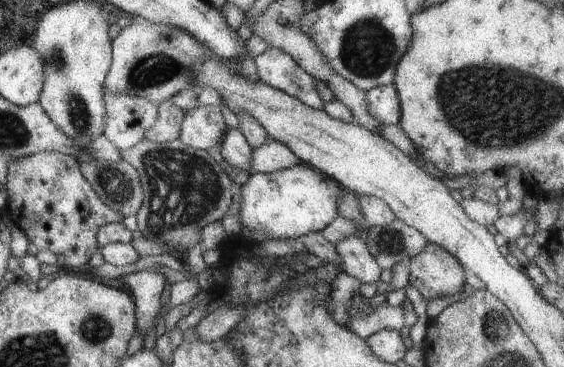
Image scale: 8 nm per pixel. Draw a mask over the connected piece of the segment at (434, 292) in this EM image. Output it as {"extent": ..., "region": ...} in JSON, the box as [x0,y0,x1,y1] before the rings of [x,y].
{"extent":[405,242,467,302],"region":[[[428,242],[417,255],[405,262],[409,285],[413,285],[426,302],[459,294],[465,287],[467,271],[453,255],[435,243]]]}

